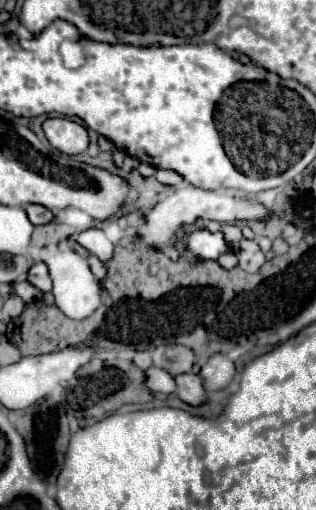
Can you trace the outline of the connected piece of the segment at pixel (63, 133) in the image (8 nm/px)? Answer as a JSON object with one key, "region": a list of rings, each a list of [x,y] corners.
{"region":[[[50,117],[42,123],[42,129],[50,145],[66,155],[80,155],[88,149],[88,131],[76,121],[64,117]]]}

